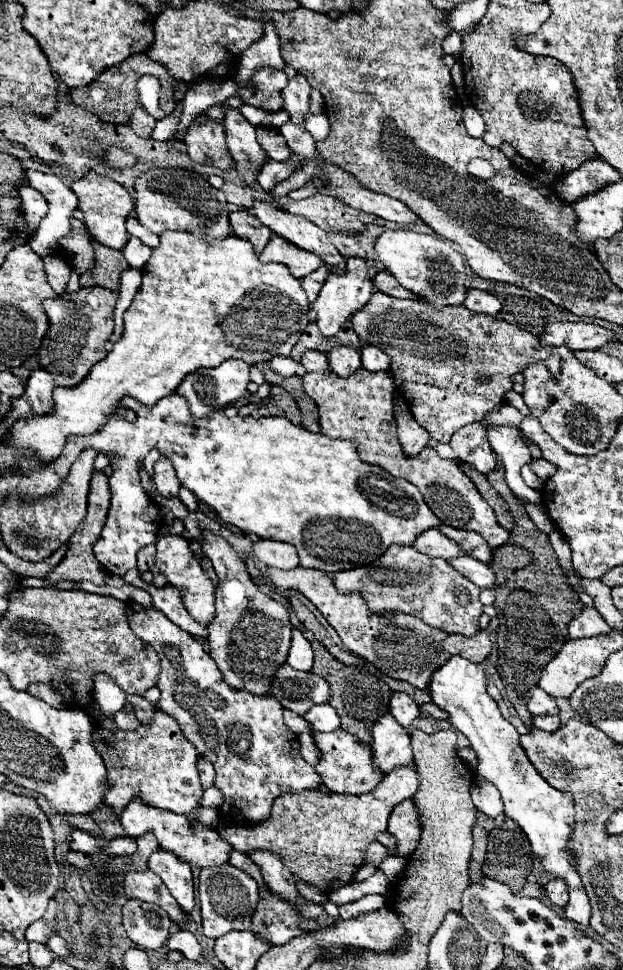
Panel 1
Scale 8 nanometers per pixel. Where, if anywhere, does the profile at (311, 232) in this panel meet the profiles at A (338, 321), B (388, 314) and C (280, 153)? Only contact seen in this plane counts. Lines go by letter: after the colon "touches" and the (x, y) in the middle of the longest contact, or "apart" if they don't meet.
A: touches (343, 272)
B: apart
C: apart

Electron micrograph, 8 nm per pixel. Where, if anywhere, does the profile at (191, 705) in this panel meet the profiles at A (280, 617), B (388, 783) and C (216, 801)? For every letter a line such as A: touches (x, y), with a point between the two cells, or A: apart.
A: touches (228, 683)
B: touches (271, 807)
C: touches (222, 794)

